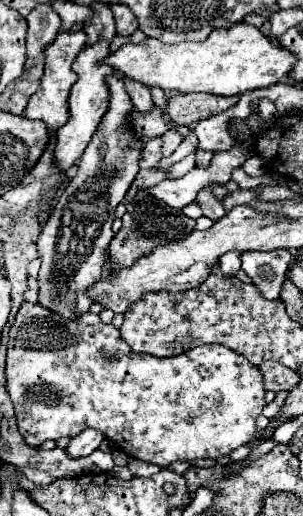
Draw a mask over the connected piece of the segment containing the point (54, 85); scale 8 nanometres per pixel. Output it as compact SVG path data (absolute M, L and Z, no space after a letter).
M67 29L59 31L57 37L53 39L53 43L43 47L43 57L45 57L45 73L41 77L41 85L39 91L31 95L27 109L25 109L25 117L29 119L41 119L47 123L49 131L55 131L57 127L61 127L61 123L65 123L65 119L69 119L69 105L67 105L67 97L69 97L69 89L71 85L77 81L77 73L71 69L75 55L85 47L87 35L85 31L73 31L69 33Z

